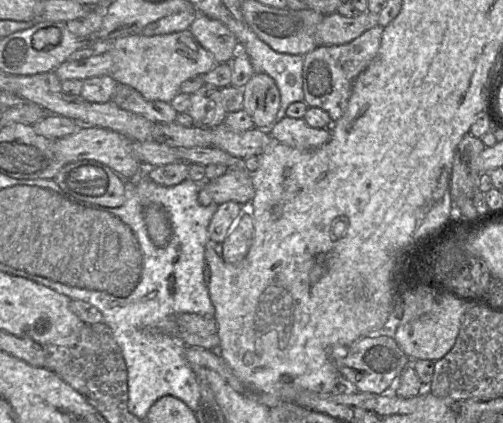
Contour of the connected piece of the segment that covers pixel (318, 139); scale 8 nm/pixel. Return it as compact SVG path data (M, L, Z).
M286 116L275 122L267 131L274 141L300 151L316 150L331 138L330 128L313 128L303 118Z

